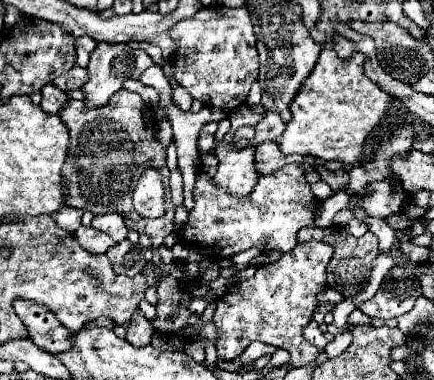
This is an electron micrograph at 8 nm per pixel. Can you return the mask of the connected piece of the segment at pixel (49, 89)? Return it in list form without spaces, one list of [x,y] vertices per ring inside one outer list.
[[[53,84],[45,86],[45,88],[41,90],[41,94],[43,94],[41,108],[43,108],[45,112],[49,112],[49,114],[57,114],[57,112],[65,106],[63,102],[67,102],[67,94],[65,94],[63,90],[57,90]]]

